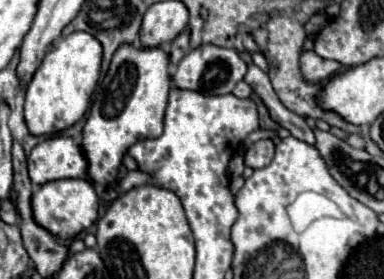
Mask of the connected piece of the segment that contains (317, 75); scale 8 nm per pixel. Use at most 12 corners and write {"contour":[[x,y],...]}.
{"contour":[[313,50],[301,54],[305,82],[319,84],[339,68]]}

